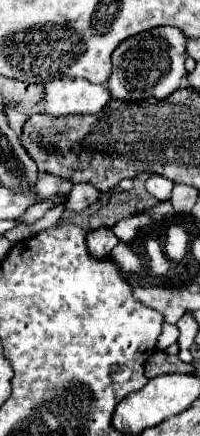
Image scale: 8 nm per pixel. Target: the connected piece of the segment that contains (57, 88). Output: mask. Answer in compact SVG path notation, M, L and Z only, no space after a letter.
M60 78L44 84L44 114L70 116L70 114L96 114L100 112L110 96L108 88L90 84L84 78Z

